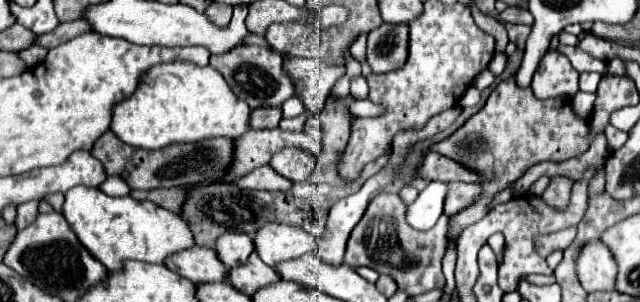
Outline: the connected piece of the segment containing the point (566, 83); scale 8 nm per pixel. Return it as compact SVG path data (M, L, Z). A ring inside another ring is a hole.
M548 50L548 54L538 64L532 90L536 98L556 98L556 96L574 96L578 92L578 72L570 60L558 50Z

